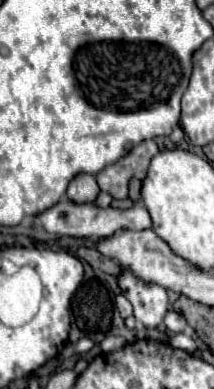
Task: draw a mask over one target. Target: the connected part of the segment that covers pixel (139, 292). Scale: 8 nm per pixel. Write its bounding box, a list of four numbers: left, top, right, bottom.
[119,272,169,328]

